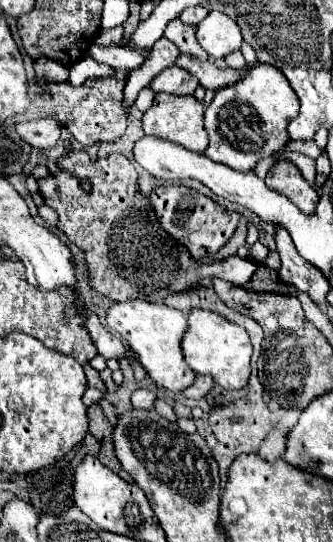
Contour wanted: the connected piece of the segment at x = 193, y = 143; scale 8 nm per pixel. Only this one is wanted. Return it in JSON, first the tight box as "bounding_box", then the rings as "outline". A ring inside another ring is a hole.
{"bounding_box":[142,93,208,153],"outline":[[[158,93],[152,107],[144,113],[142,125],[144,125],[146,135],[178,141],[182,147],[194,153],[204,153],[204,149],[208,147],[208,135],[204,129],[204,105],[192,95],[180,97],[180,95],[170,95],[170,93]]]}

